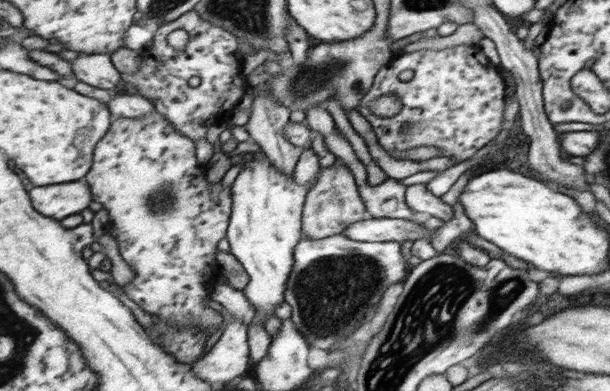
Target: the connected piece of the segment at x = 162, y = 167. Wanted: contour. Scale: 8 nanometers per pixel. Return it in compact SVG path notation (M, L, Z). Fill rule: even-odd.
M156 113L149 118L116 118L112 125L113 133L109 133L109 137L105 137L105 141L101 141L101 145L97 147L97 161L95 161L95 167L93 167L93 173L89 173L87 181L89 185L93 185L93 193L96 201L101 201L105 208L110 212L112 218L111 228L115 231L116 239L120 246L122 257L130 265L130 267L136 272L136 277L129 284L126 285L125 290L128 297L140 305L142 309L145 309L147 313L151 313L152 316L159 315L159 317L165 317L165 321L169 321L169 325L201 325L211 337L221 329L225 327L225 317L221 311L216 311L211 307L209 301L213 301L212 294L217 287L218 274L221 269L220 261L217 259L219 255L219 243L228 237L230 226L232 225L233 209L233 197L234 187L228 187L224 185L223 181L216 185L209 183L209 177L207 177L207 169L199 164L199 157L197 157L197 143L192 137L185 135L181 130L176 128L176 125L172 121L169 121L168 117Z

